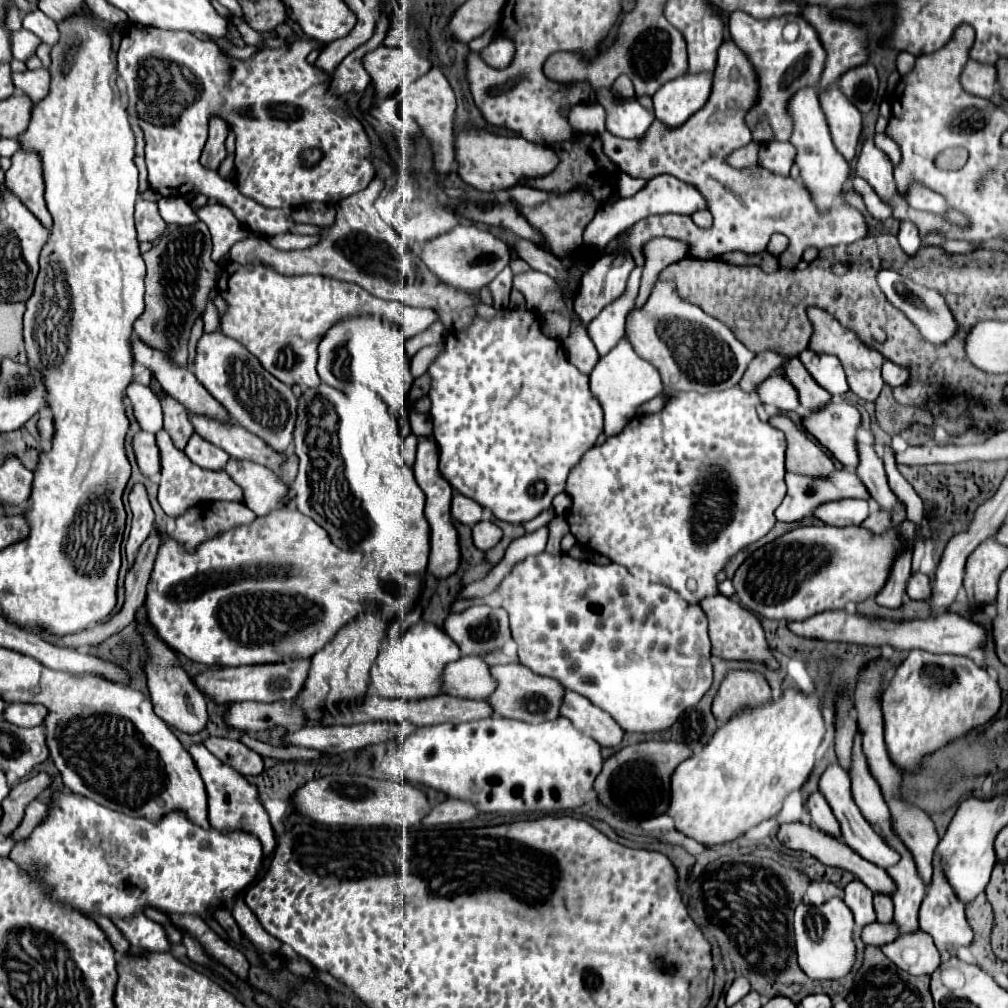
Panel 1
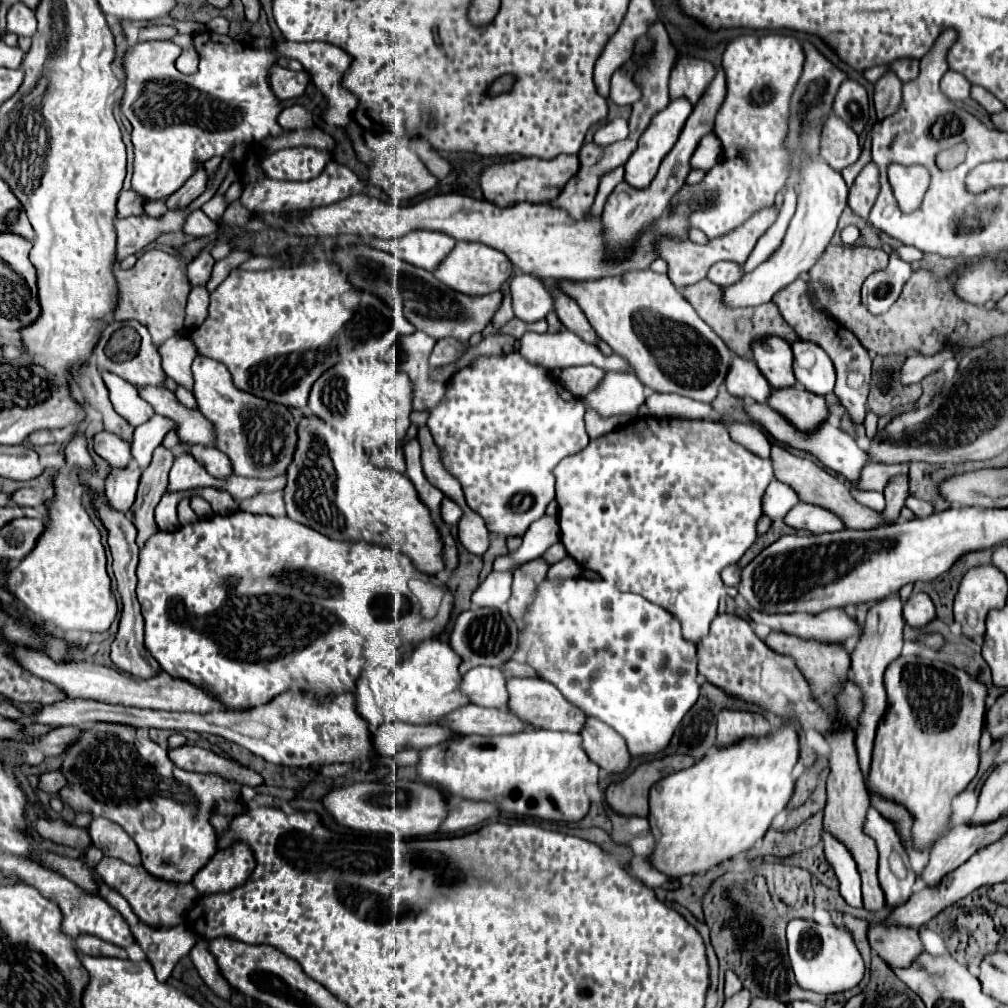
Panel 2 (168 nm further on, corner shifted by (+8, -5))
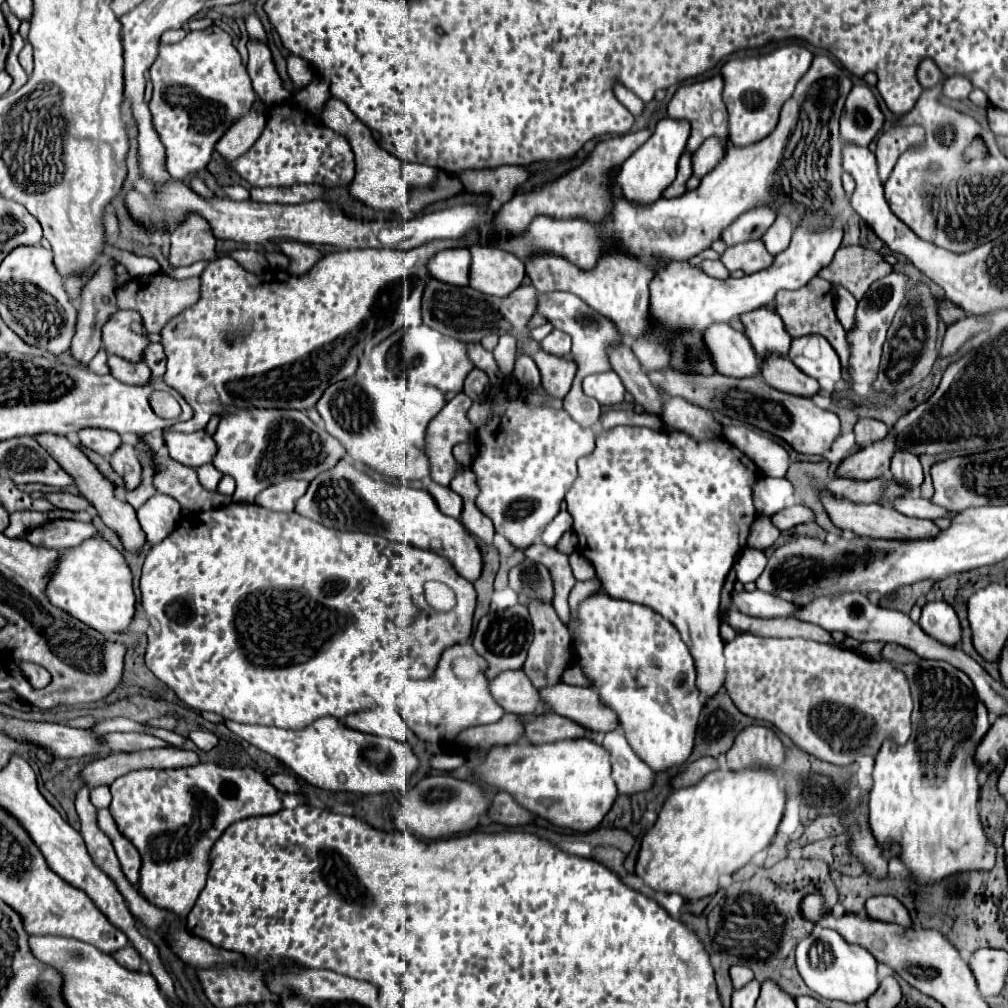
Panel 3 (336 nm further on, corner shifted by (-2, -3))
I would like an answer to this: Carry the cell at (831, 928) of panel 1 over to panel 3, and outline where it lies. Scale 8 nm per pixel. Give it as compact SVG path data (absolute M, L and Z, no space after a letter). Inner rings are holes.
M814 927L796 947L796 965L804 983L824 999L840 999L846 1003L866 1001L878 987L876 959L860 945L852 945L840 937L838 931L828 927Z

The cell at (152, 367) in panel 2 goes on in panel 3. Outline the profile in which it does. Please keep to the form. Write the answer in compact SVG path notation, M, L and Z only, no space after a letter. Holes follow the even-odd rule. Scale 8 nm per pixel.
M118 311L102 327L102 343L108 355L118 355L130 363L144 361L150 345L148 331L136 311Z

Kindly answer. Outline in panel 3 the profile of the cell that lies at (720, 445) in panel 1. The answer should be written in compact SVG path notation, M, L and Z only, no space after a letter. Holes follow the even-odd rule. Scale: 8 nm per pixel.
M614 427L614 429L598 433L594 451L578 461L578 477L572 485L572 489L566 493L568 513L574 519L572 527L578 535L578 549L594 565L596 577L602 581L602 587L612 597L636 601L636 603L656 609L656 613L668 617L676 625L676 629L680 631L680 637L684 637L684 643L688 645L688 649L694 657L696 673L698 673L696 685L704 697L712 697L712 693L716 693L716 689L722 689L722 685L724 685L724 655L722 655L724 641L720 637L720 595L722 595L722 585L724 585L736 557L746 547L750 527L758 515L754 501L752 501L754 499L752 485L758 479L760 479L760 471L758 471L756 463L750 457L746 457L736 445L724 441L724 437L710 437L710 439L698 441L692 435L682 433L682 431L668 433L668 431L652 431L648 427Z

